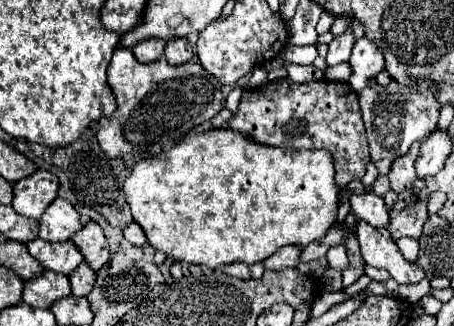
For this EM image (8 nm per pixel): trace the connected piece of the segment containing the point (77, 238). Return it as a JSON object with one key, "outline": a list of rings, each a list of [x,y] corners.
{"outline":[[[88,222],[82,230],[78,230],[72,236],[72,242],[78,246],[78,250],[82,252],[86,264],[92,270],[100,270],[110,260],[108,242],[104,238],[102,228],[96,222]]]}

